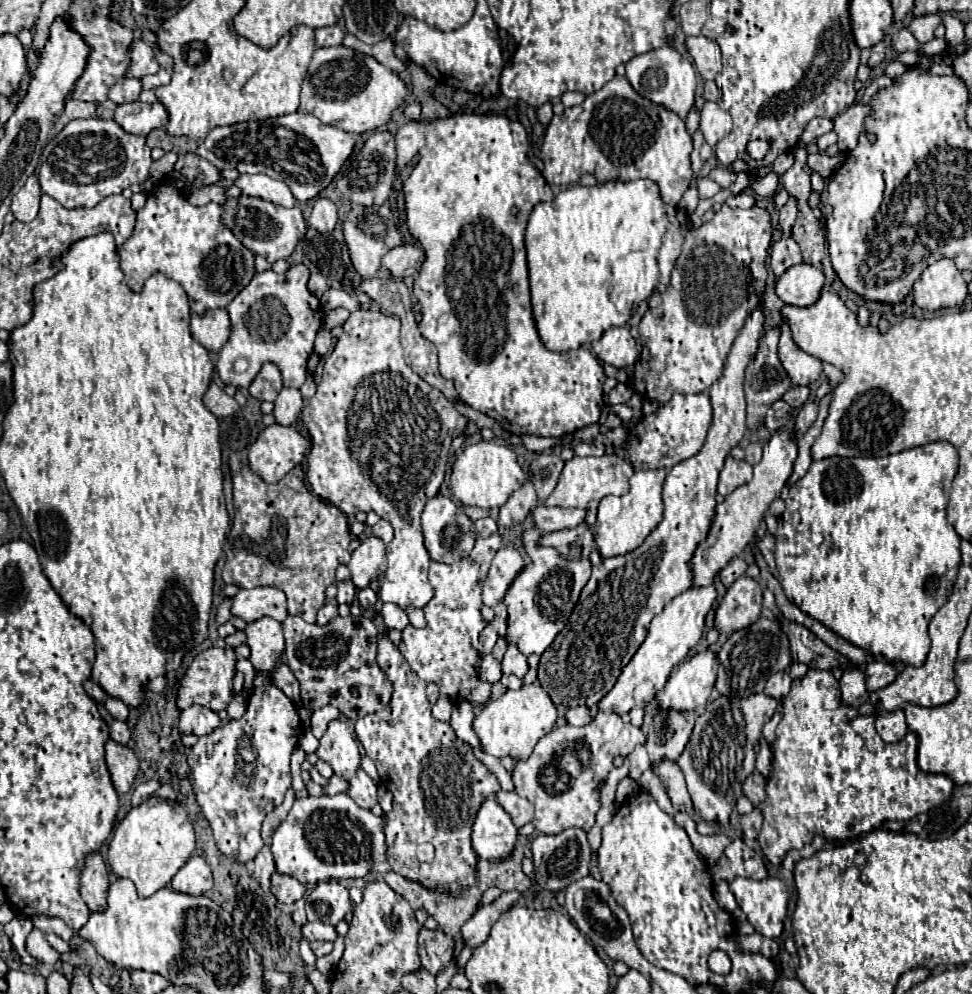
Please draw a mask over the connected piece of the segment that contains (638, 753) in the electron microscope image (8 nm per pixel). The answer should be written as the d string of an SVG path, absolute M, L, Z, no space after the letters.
M639 744L639 746L629 754L629 758L631 758L629 776L631 776L633 780L639 780L639 776L641 776L641 774L651 766L651 764L649 764L649 756L647 756L645 746L643 746L643 744Z

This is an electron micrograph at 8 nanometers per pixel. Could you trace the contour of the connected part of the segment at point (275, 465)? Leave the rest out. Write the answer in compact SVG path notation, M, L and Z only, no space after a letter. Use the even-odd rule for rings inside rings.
M267 426L249 450L251 470L265 482L279 482L289 470L301 464L307 450L309 440L293 426Z

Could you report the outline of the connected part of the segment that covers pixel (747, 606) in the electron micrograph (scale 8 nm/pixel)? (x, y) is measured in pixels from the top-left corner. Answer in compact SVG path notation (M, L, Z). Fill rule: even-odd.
M741 576L727 590L715 612L715 626L719 632L733 634L741 628L751 626L761 614L763 588L757 580Z

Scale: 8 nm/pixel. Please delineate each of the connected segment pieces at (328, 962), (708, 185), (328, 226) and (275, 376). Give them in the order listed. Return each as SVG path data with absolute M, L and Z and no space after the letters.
M338 936L333 943L333 951L316 961L316 968L325 976L330 977L337 969L337 964L343 955L345 948L345 939L343 936Z
M701 178L701 182L697 182L697 188L699 188L699 198L713 198L721 190L721 186L711 178Z
M319 198L313 206L309 226L321 234L329 234L329 232L333 232L337 220L339 220L337 218L337 206L327 198Z
M265 364L261 368L261 372L255 376L255 380L249 386L249 394L257 400L267 400L273 402L279 394L279 390L283 388L281 384L281 372L279 368L275 368L275 364Z

